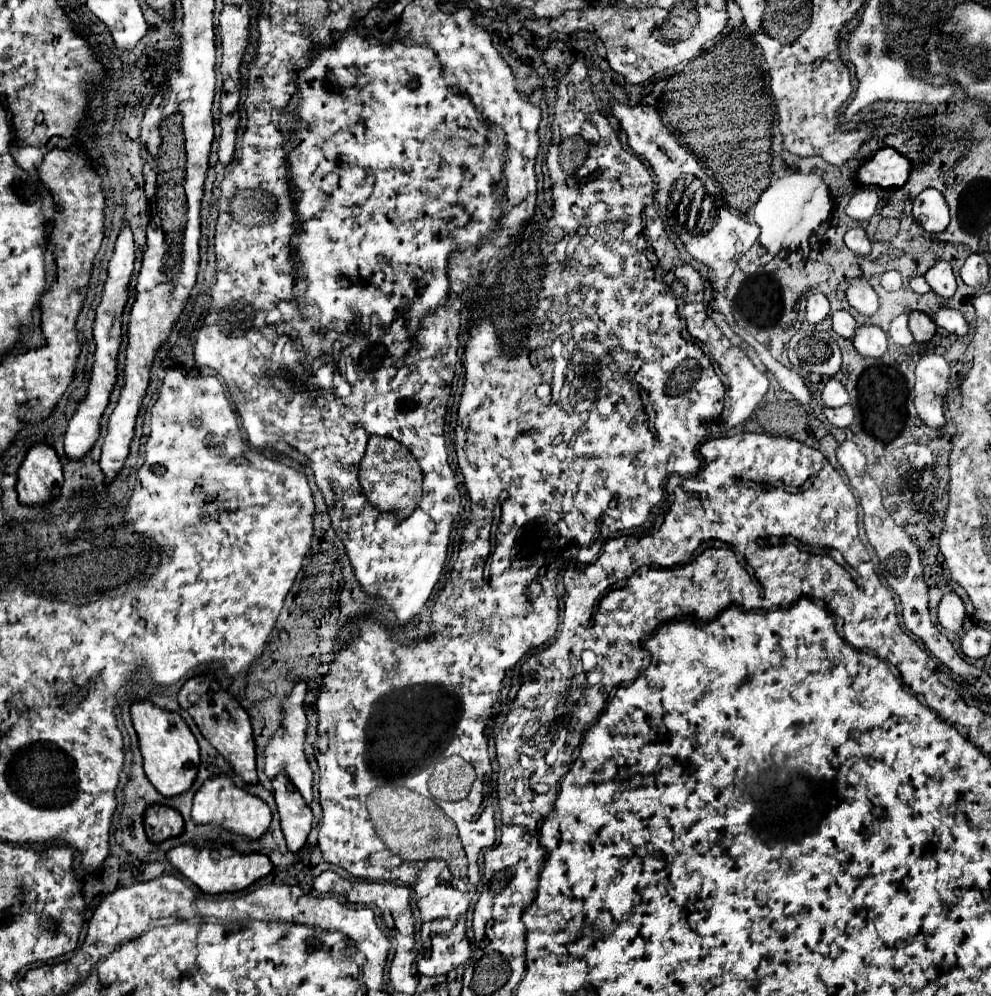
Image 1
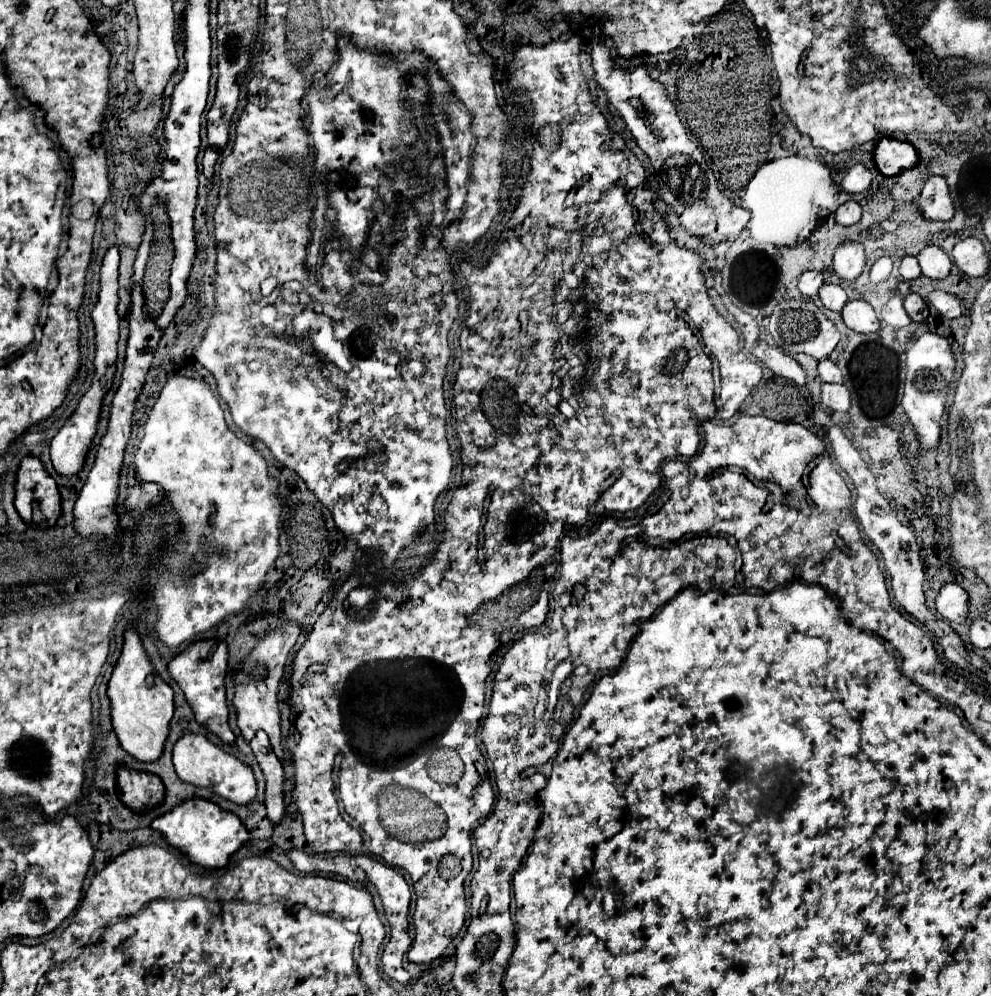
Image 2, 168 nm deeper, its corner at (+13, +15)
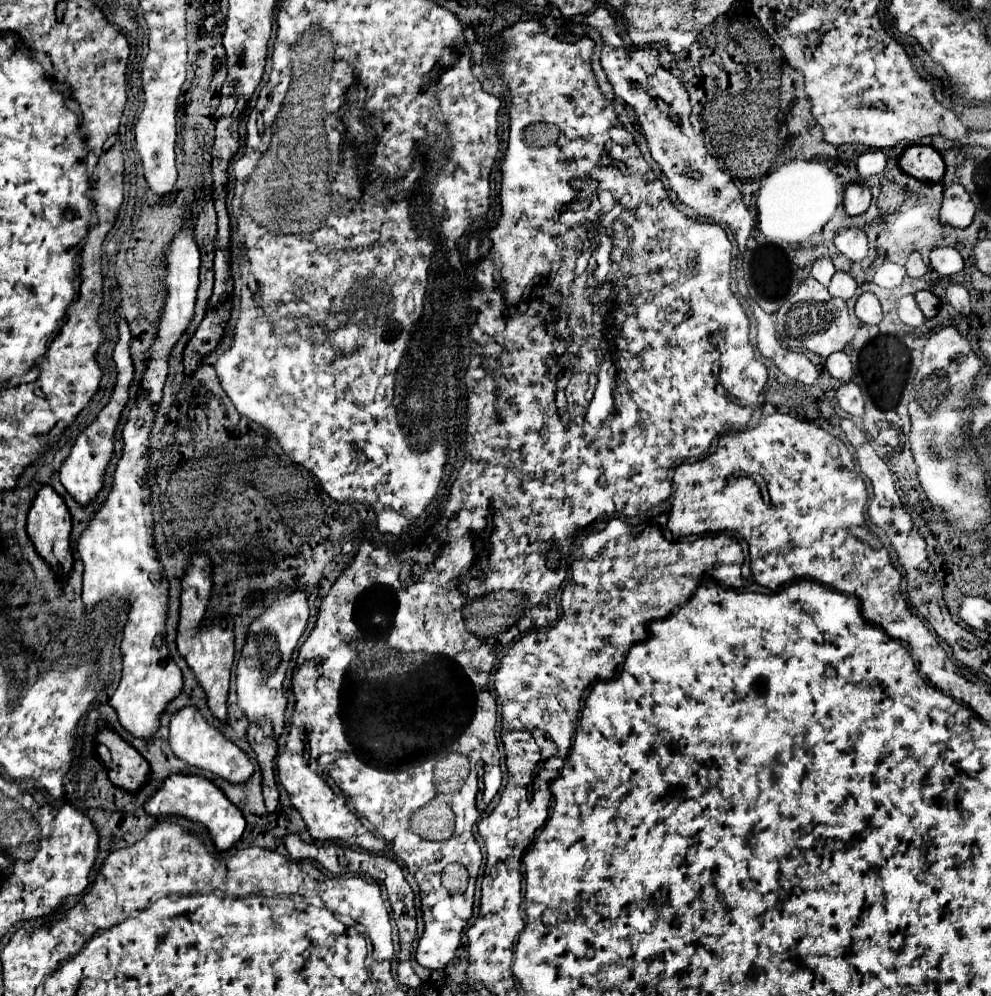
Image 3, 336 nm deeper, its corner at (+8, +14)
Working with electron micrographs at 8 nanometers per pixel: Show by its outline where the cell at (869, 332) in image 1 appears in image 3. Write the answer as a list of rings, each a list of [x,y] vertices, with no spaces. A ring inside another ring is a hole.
[[[862,293],[854,305],[854,315],[860,319],[860,323],[876,325],[882,321],[882,309],[880,301],[872,293]]]

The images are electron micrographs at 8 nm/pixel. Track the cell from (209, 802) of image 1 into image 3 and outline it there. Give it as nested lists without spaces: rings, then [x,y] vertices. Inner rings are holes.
[[[184,707],[172,717],[172,721],[170,721],[170,747],[172,747],[174,755],[180,761],[184,761],[186,765],[210,771],[234,785],[248,781],[254,773],[254,765],[250,763],[248,755],[240,747],[236,747],[232,741],[228,741],[216,727],[212,727],[198,713],[196,707]]]

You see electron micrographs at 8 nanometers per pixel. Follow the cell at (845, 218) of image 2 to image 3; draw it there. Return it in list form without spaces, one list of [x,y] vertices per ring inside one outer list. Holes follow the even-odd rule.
[[[852,183],[846,187],[844,191],[844,209],[850,217],[862,215],[866,213],[866,209],[870,207],[870,189],[858,183]]]

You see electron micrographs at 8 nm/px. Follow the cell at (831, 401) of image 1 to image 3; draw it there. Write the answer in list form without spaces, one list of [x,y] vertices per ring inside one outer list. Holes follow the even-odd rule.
[[[840,351],[840,353],[834,353],[826,359],[826,369],[828,373],[834,377],[834,379],[840,379],[840,381],[850,381],[852,379],[852,365],[850,365],[850,357]]]

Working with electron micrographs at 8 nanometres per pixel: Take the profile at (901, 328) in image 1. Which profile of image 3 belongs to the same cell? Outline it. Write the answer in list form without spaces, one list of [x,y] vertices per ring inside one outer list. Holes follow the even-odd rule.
[[[914,295],[902,297],[902,299],[898,301],[896,309],[898,309],[900,321],[902,321],[904,325],[908,325],[908,327],[918,327],[918,325],[922,325],[922,323],[926,321],[924,315],[922,315],[922,311],[918,309],[918,305],[916,305],[916,301],[914,301]]]

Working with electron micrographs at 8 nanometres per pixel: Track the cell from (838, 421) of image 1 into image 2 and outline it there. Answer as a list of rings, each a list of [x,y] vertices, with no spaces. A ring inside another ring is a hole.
[[[823,384],[821,398],[823,406],[833,412],[845,412],[851,406],[851,394],[845,384]]]

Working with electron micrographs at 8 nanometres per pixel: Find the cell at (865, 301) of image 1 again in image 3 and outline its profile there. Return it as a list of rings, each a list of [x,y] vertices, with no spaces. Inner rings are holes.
[[[842,229],[836,237],[834,237],[834,245],[838,247],[838,251],[852,263],[862,261],[868,253],[868,241],[866,235],[860,229]]]

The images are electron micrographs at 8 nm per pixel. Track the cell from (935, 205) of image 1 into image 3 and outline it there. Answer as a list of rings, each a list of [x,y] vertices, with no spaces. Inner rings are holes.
[[[952,183],[944,189],[942,209],[940,209],[940,223],[952,227],[968,227],[974,217],[974,205],[966,189],[958,183]]]

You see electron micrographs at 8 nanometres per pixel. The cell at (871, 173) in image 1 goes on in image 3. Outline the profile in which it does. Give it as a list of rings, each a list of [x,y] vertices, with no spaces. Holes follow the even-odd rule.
[[[912,145],[906,147],[898,159],[898,165],[904,173],[920,181],[940,181],[944,175],[944,161],[934,147]]]

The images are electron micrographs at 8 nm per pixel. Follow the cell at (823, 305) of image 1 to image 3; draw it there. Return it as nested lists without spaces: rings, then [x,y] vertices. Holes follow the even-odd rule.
[[[818,259],[814,261],[814,265],[810,267],[810,275],[824,287],[828,287],[832,275],[834,275],[834,265],[830,259]]]

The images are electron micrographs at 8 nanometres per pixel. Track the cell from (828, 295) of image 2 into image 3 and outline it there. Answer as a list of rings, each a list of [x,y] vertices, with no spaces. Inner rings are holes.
[[[838,271],[838,273],[834,273],[834,277],[832,277],[830,285],[828,285],[828,293],[832,297],[840,297],[840,299],[848,301],[854,295],[856,287],[858,287],[858,283],[848,273]]]

